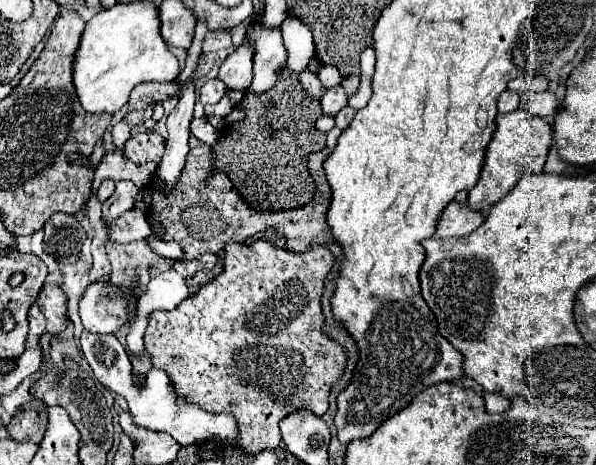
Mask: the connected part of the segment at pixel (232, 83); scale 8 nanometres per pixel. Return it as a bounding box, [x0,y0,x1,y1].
[219,34,255,92]

